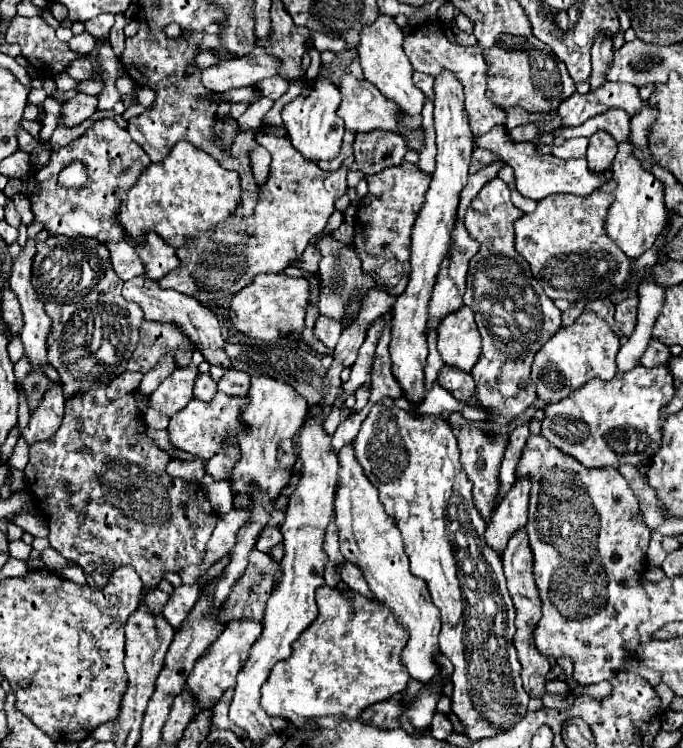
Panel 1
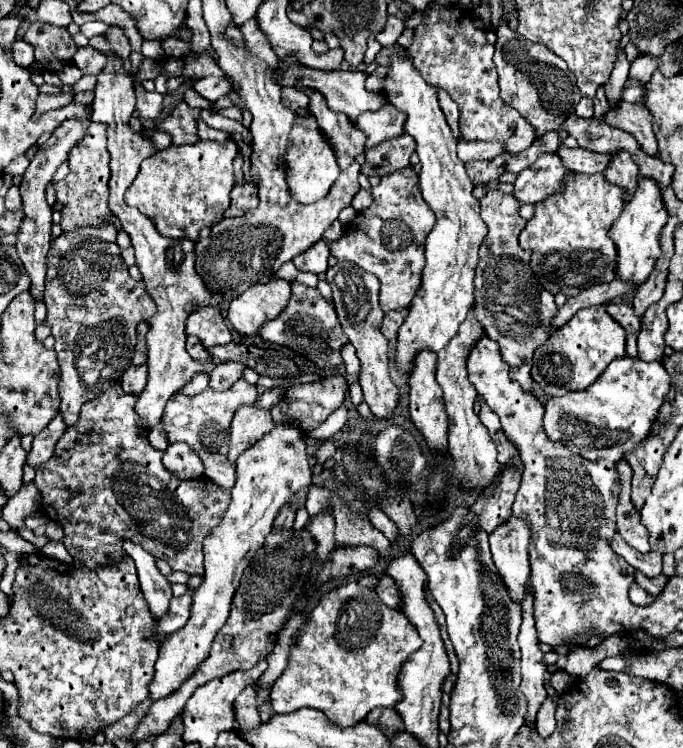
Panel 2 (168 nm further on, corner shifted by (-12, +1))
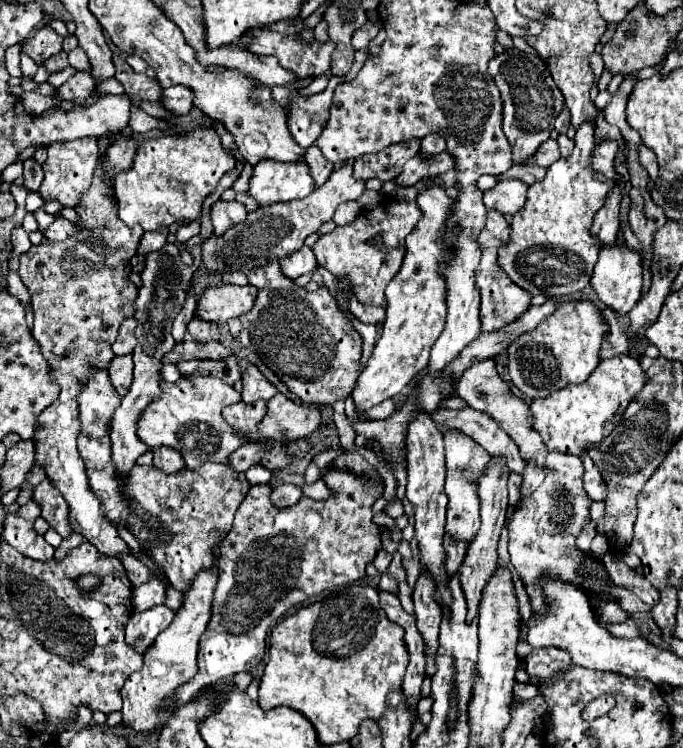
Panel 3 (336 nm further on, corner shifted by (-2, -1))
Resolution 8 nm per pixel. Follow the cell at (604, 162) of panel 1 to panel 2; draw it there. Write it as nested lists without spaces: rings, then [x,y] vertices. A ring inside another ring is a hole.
[[[624,150],[610,154],[610,164],[602,172],[608,182],[620,186],[626,190],[626,198],[630,198],[636,192],[636,176],[638,176],[638,166],[634,164],[632,156]]]

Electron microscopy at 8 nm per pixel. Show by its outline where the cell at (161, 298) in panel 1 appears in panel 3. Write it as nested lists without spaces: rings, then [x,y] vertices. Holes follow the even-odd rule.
[[[192,318],[190,324],[188,324],[188,332],[202,340],[202,342],[208,342],[208,340],[218,340],[220,338],[220,328],[218,324],[212,324],[212,322],[204,322],[200,318]]]

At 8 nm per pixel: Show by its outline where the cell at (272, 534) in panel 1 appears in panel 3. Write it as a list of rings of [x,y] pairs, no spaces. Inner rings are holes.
[[[278,484],[278,486],[274,486],[270,498],[276,508],[286,508],[286,506],[296,504],[302,498],[302,490],[292,484]]]

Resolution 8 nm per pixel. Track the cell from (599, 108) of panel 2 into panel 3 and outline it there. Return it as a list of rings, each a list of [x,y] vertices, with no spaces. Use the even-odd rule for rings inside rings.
[[[590,122],[576,130],[574,142],[574,152],[568,158],[556,160],[548,166],[542,180],[528,186],[526,206],[510,222],[510,242],[498,250],[500,268],[532,296],[546,294],[554,298],[584,290],[598,260],[600,248],[598,240],[590,236],[590,226],[614,182],[590,170],[590,154],[594,150],[594,126]]]

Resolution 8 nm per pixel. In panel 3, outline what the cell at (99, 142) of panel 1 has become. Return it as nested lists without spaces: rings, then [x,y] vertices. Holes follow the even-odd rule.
[[[78,138],[70,142],[54,142],[48,146],[48,160],[42,164],[44,182],[40,186],[40,196],[44,202],[58,200],[66,208],[76,208],[82,192],[86,192],[92,184],[92,174],[100,158],[96,142],[96,138]]]

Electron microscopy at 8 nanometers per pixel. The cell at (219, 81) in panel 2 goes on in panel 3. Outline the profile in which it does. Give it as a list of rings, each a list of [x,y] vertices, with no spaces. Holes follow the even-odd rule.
[[[170,86],[162,90],[160,104],[174,116],[188,114],[192,110],[192,92],[186,86]]]

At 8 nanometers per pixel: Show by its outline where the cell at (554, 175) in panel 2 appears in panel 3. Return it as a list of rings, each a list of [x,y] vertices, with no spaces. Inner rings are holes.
[[[502,180],[484,192],[484,206],[500,214],[516,214],[526,202],[526,190],[528,186],[520,180]]]

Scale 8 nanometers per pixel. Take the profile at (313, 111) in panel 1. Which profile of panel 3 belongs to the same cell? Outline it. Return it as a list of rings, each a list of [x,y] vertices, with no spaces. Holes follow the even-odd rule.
[[[258,162],[254,166],[252,178],[250,178],[250,188],[248,194],[258,202],[258,204],[276,204],[276,202],[290,202],[298,198],[306,198],[308,194],[314,192],[314,180],[308,174],[306,162]]]

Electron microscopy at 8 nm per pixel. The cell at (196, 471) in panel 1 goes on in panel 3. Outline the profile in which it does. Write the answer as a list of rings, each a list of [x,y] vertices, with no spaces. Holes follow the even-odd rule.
[[[158,446],[158,450],[152,450],[152,454],[154,466],[166,474],[176,474],[184,468],[184,458],[176,450],[170,450],[168,446]]]

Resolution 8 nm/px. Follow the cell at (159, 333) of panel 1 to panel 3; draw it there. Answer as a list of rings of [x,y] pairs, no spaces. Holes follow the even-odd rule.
[[[126,318],[122,324],[120,324],[120,330],[118,330],[118,338],[116,342],[112,344],[112,352],[122,356],[122,354],[130,354],[134,350],[134,328],[136,328],[138,322],[134,322],[134,318]]]

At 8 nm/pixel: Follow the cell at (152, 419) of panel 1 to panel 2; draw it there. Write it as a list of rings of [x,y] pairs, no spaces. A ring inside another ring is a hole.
[[[162,419],[159,423],[151,430],[148,435],[148,439],[150,444],[157,450],[165,451],[168,447],[169,443],[166,439],[165,431],[163,429],[163,421]]]

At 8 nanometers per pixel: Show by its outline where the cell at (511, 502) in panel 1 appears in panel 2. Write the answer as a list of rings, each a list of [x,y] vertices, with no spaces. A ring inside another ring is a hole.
[[[510,516],[504,524],[490,532],[490,550],[504,584],[508,586],[514,600],[522,600],[526,594],[526,580],[530,576],[528,564],[530,532],[524,520]]]

